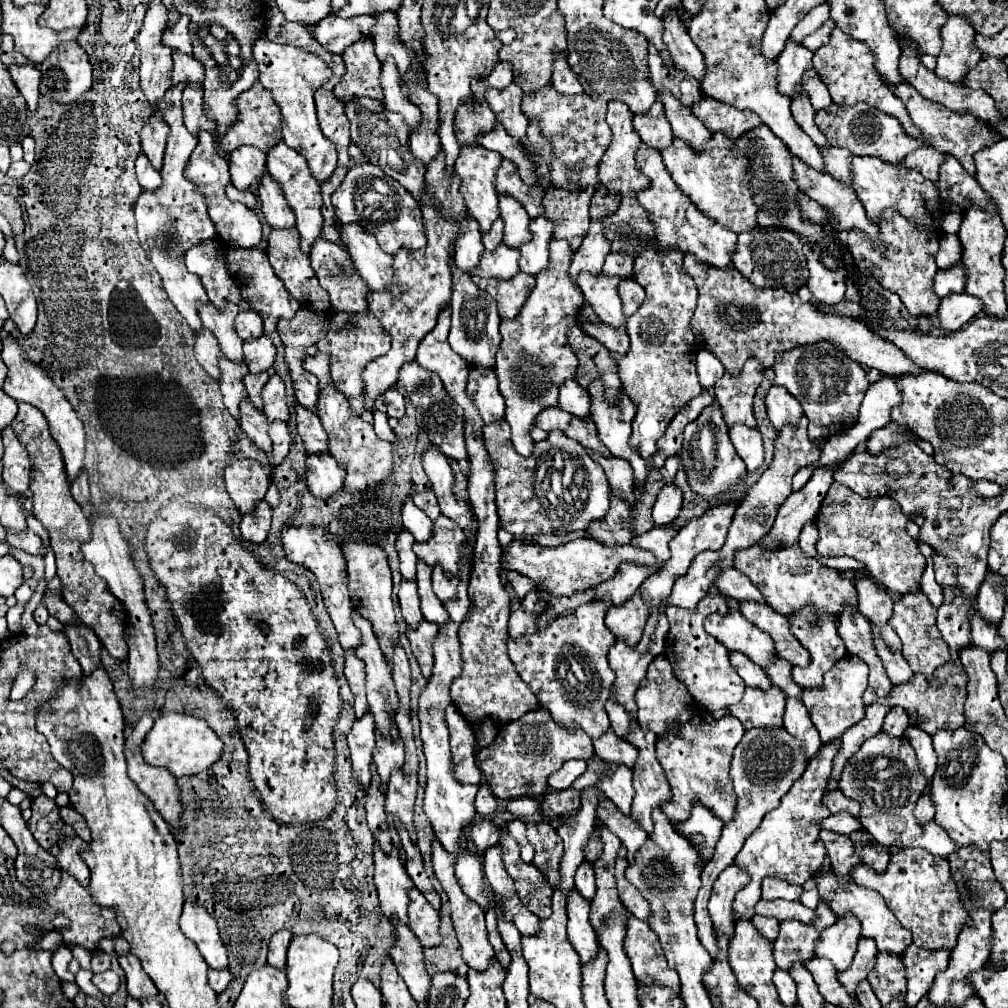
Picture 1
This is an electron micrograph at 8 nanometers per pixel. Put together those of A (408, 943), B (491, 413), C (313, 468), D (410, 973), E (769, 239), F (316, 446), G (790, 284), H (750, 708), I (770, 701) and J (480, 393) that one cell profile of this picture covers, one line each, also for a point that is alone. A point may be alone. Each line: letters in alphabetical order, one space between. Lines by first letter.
A D
B J
C
E G
F
H I

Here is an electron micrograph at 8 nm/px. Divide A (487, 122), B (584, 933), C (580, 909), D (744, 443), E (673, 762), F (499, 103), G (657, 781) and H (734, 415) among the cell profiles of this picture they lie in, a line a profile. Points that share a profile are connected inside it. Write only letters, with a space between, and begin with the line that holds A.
A
B C
D
E
F
G
H

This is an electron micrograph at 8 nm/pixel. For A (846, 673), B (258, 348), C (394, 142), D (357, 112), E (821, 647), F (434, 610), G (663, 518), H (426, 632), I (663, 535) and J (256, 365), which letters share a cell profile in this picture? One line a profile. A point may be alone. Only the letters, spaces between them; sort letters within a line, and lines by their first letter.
A
B J
C D
E
F
G
H
I

